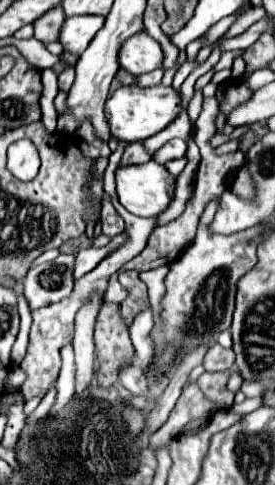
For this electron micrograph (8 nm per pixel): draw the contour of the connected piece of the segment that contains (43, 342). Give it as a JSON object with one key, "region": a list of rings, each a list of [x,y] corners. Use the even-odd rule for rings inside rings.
{"region":[[[119,141],[119,147],[111,153],[109,164],[104,172],[103,188],[105,193],[110,194],[111,202],[115,205],[117,213],[119,213],[119,215],[123,217],[123,221],[125,221],[125,231],[129,233],[129,241],[127,241],[123,247],[119,247],[117,251],[113,251],[109,257],[105,257],[91,273],[87,273],[87,275],[81,277],[79,281],[75,281],[75,289],[73,289],[73,293],[71,293],[69,297],[65,297],[63,301],[53,303],[53,305],[49,305],[49,307],[41,307],[41,309],[33,311],[33,325],[31,325],[31,333],[29,333],[29,349],[27,349],[27,355],[25,355],[23,363],[21,363],[21,369],[27,373],[27,381],[25,381],[23,387],[21,387],[21,393],[25,395],[25,399],[39,397],[39,393],[41,393],[41,397],[45,397],[47,391],[55,385],[55,381],[57,381],[57,377],[59,377],[59,369],[61,369],[61,353],[59,353],[59,349],[61,349],[63,345],[71,343],[71,339],[73,339],[73,321],[75,321],[75,313],[89,301],[89,295],[91,295],[91,293],[95,293],[95,291],[97,291],[99,295],[105,293],[109,277],[111,277],[113,273],[117,273],[117,271],[119,271],[127,261],[131,261],[137,253],[141,253],[141,249],[147,245],[149,233],[151,233],[153,227],[155,227],[155,217],[151,217],[151,219],[135,217],[135,215],[127,213],[118,201],[115,171],[119,166],[119,161],[121,160],[125,145],[129,145],[129,143]]]}

